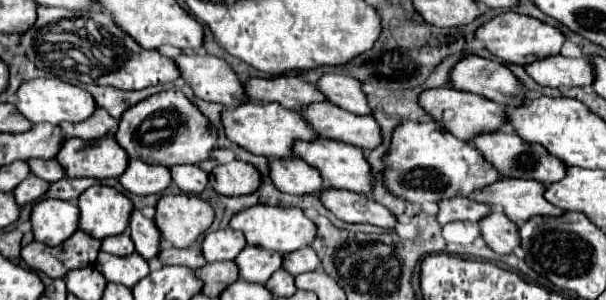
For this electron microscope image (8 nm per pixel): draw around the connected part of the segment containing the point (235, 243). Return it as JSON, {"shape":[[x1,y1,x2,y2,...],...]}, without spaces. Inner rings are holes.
{"shape":[[222,229,216,233,208,233,202,243,202,251,206,261,234,261,238,253,246,247,244,233,236,229]]}

